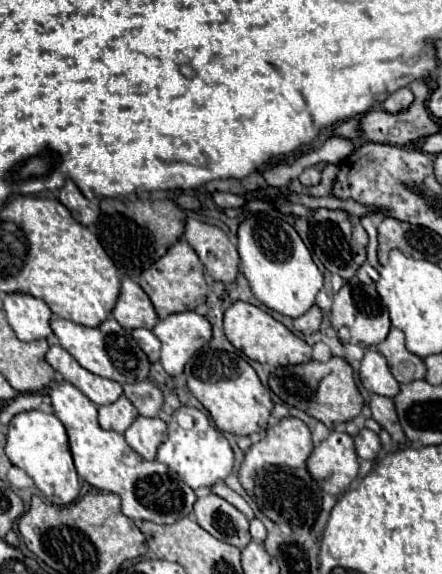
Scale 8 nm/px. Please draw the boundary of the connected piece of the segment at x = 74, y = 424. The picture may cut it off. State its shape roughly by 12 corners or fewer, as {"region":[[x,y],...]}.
{"region":[[51,385],[75,469],[133,521],[175,523],[195,491],[103,431],[97,405]]}

